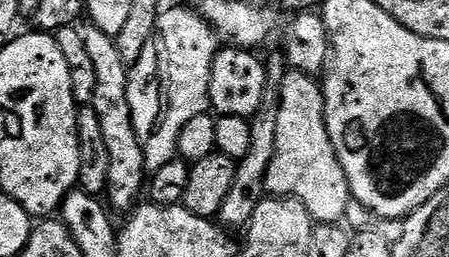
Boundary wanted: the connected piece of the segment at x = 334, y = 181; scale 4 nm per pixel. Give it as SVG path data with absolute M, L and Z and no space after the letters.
M292 69L281 84L281 104L277 112L277 142L267 169L265 190L276 198L296 198L305 204L319 224L344 221L353 199L345 172L337 160L333 140L329 140L323 119L323 91L312 75Z

